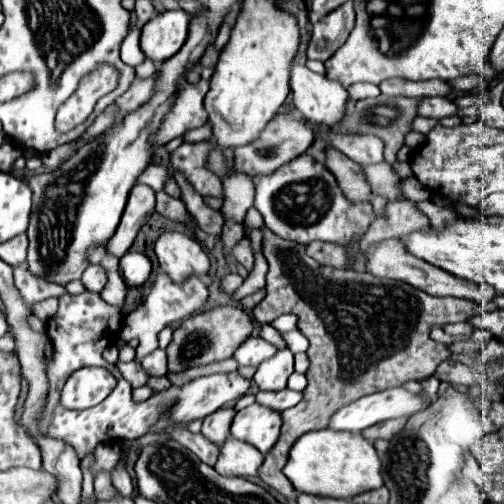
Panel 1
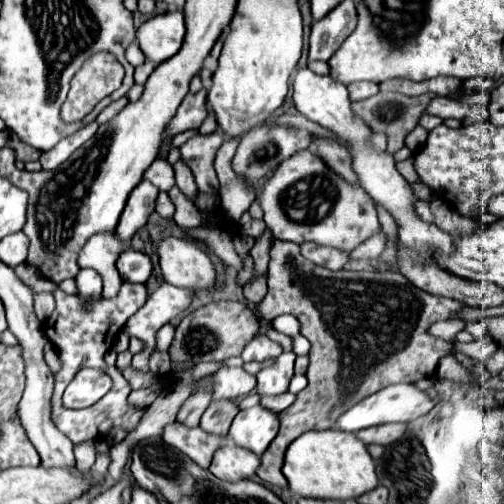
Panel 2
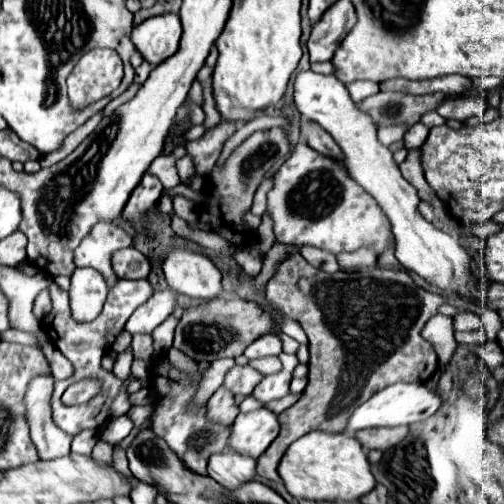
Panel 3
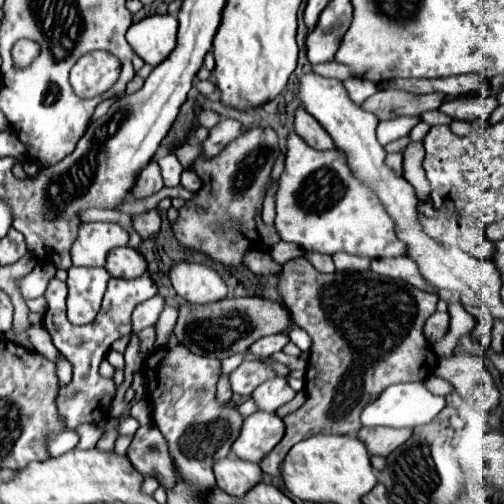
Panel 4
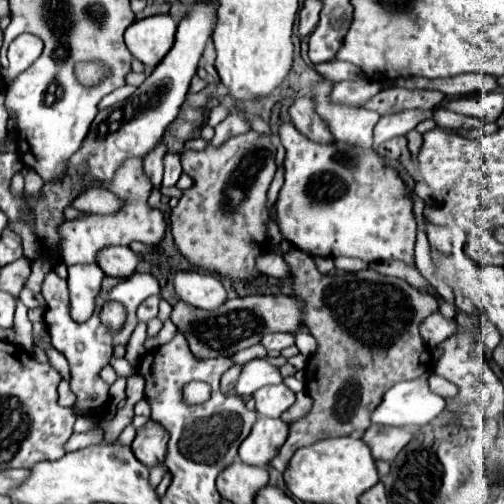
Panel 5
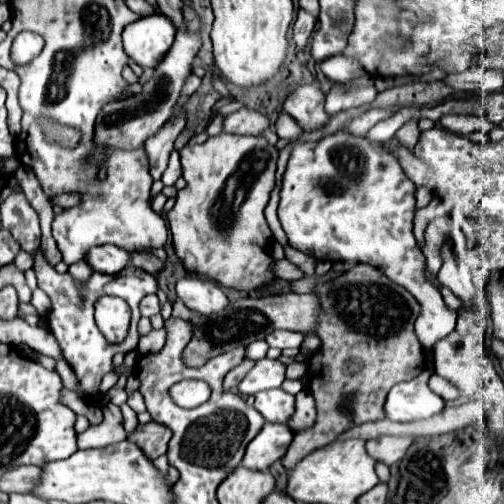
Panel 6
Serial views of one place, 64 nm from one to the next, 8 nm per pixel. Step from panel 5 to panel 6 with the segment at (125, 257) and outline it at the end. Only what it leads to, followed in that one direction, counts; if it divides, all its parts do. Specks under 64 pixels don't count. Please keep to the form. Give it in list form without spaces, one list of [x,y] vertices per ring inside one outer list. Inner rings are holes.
[[[96,246],[88,252],[88,264],[102,274],[122,272],[130,264],[130,252],[116,246]]]

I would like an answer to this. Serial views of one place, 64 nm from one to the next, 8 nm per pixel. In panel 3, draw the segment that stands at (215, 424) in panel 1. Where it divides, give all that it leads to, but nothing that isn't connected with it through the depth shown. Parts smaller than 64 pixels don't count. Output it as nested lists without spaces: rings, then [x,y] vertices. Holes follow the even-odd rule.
[[[222,386],[216,390],[216,394],[208,400],[208,406],[206,406],[208,420],[212,420],[214,424],[224,424],[224,426],[230,426],[234,418],[238,416],[238,412],[240,410],[234,402],[234,396]]]

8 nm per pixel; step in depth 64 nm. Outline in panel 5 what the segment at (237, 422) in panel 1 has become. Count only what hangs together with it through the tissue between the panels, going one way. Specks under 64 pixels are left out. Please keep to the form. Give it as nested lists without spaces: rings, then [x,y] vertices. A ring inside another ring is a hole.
[[[258,416],[256,424],[252,426],[252,432],[240,444],[238,458],[250,466],[268,466],[272,456],[278,454],[286,436],[288,436],[286,422]]]

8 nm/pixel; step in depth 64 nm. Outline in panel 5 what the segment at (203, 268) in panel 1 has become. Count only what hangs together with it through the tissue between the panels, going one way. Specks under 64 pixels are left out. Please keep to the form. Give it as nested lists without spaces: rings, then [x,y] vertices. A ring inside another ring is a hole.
[[[178,270],[174,274],[174,288],[180,300],[204,310],[214,310],[226,300],[220,278],[208,270]]]

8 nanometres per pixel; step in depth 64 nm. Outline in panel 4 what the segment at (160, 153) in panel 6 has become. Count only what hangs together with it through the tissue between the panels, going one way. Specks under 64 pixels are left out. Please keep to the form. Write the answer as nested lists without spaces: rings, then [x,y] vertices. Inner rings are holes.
[[[152,160],[138,176],[132,192],[130,192],[130,200],[142,200],[148,198],[152,194],[156,194],[158,190],[162,190],[162,176],[160,176],[160,168],[156,164],[156,160]]]

